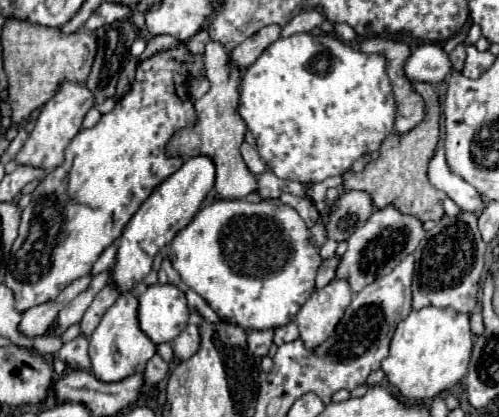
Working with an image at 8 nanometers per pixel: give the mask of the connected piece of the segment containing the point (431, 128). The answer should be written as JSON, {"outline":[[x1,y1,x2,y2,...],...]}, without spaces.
{"outline":[[415,82,415,92,425,102,425,118,419,122,413,130,401,136,387,138,379,148,379,158,371,160,361,172,345,172,343,178,343,190,363,190,371,196,373,208,381,210,389,204,393,204,399,212,411,214,419,218,421,222,433,220,437,222,443,216,443,198,445,194,437,188,433,188,427,180,427,162,431,160,431,154,435,152,435,146,439,142,439,114,441,106,435,94,435,88,427,82]]}

